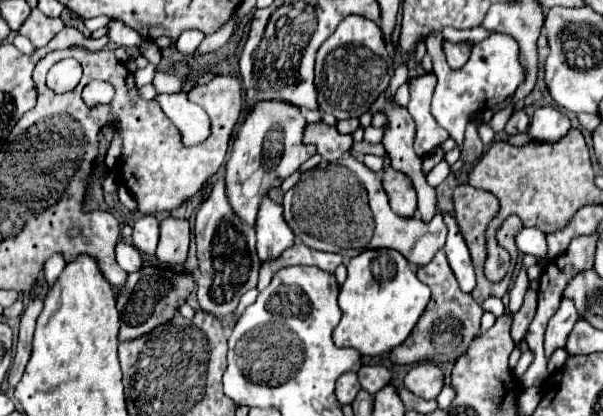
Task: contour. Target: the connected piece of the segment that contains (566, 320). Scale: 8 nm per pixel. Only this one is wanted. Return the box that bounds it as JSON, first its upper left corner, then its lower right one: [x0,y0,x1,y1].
[545,298,579,358]

